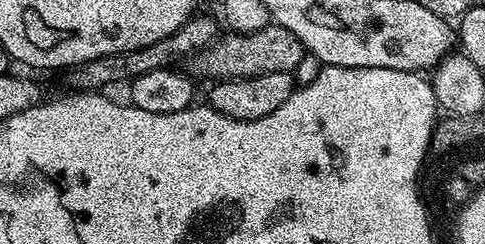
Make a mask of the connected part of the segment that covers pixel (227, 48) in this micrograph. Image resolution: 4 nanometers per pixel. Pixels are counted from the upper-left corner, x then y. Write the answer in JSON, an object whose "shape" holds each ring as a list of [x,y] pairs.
{"shape":[[[276,24],[265,25],[260,31],[251,33],[227,32],[210,42],[206,48],[199,50],[189,58],[189,72],[195,78],[214,77],[213,79],[229,79],[231,77],[255,77],[269,73],[293,74],[298,64],[305,59],[306,48],[288,31],[288,27]]]}

